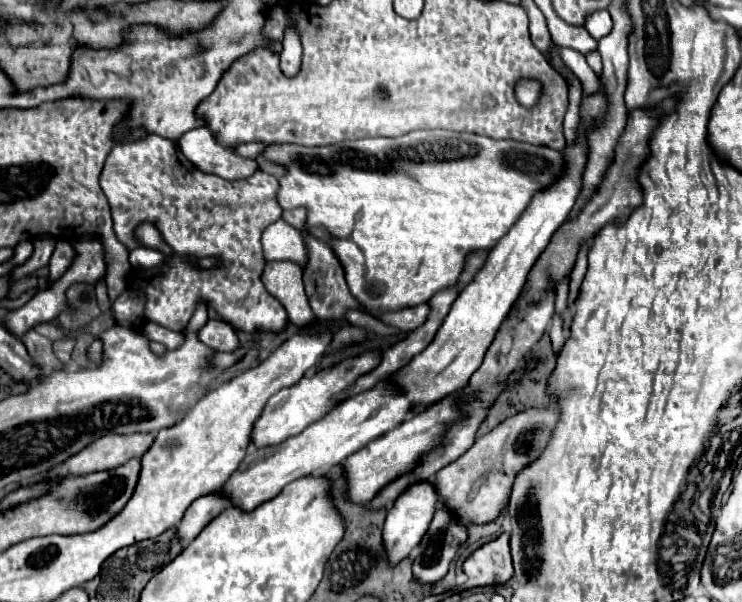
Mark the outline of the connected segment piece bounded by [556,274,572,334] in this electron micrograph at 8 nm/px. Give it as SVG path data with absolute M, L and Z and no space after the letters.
M570 274L562 280L560 288L556 288L556 312L560 314L562 318L562 324L564 324L564 332L568 334L570 332L570 320L572 320L572 312L570 312L570 306L568 306L568 284L570 284Z

